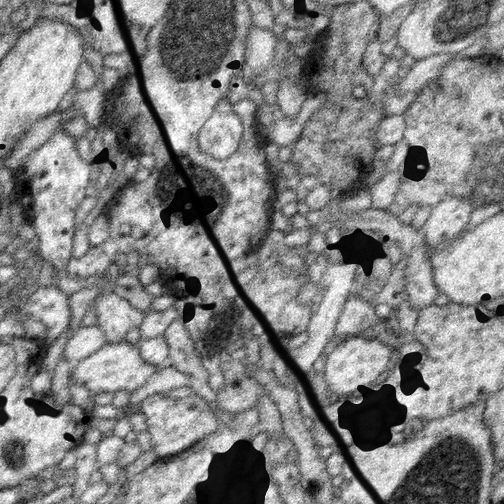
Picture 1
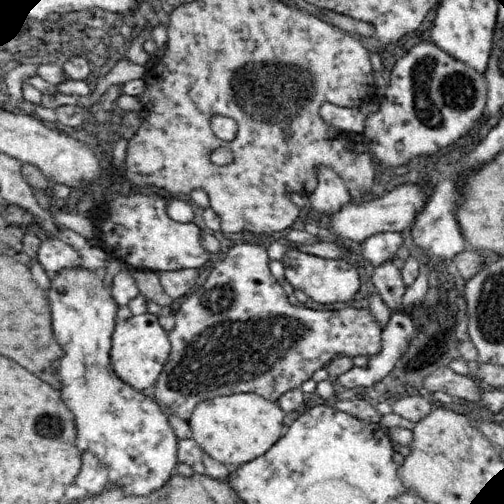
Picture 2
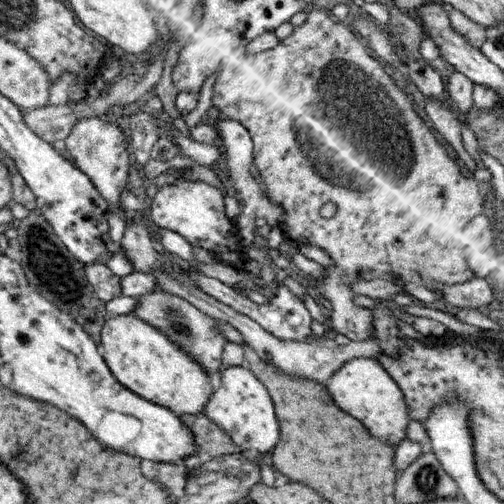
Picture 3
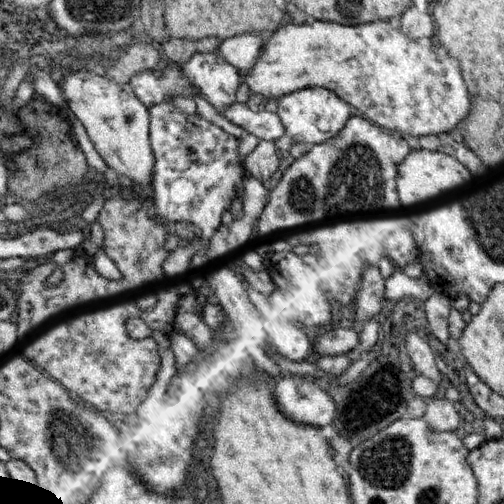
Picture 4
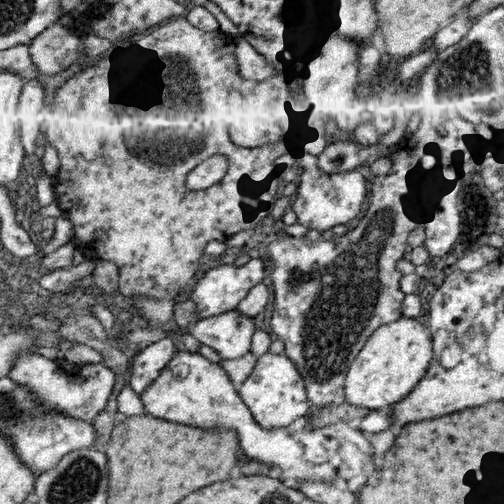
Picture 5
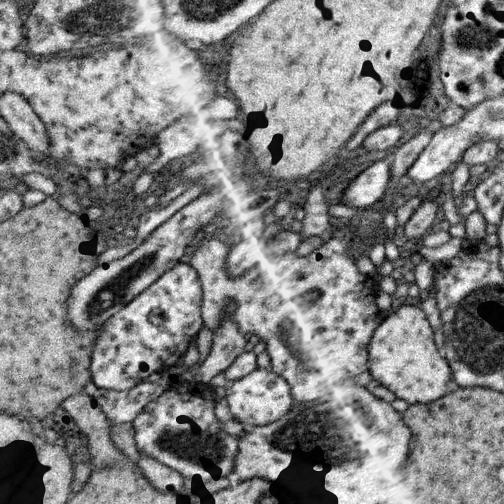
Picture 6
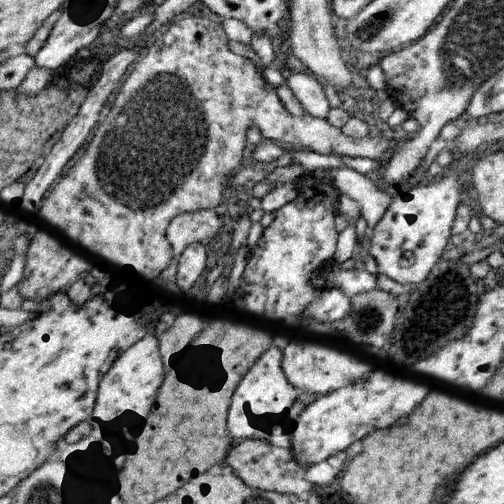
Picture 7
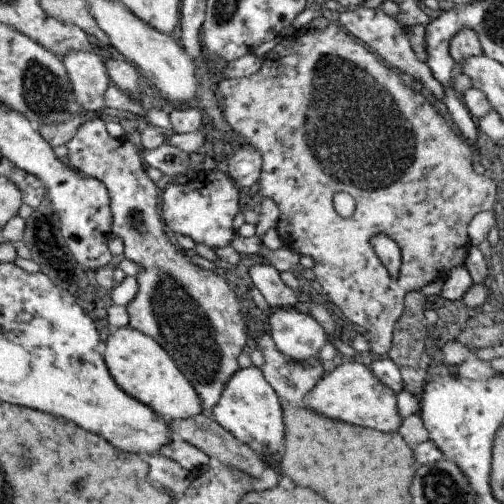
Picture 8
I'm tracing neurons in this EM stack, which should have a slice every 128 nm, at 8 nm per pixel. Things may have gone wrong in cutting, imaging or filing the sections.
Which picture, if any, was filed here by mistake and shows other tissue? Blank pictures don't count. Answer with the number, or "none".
1

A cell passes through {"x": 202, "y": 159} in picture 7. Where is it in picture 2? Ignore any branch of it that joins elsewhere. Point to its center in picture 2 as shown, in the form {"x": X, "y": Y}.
{"x": 245, "y": 56}

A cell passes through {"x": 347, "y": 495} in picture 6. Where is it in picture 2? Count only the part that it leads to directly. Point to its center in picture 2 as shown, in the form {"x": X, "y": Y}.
{"x": 126, "y": 430}

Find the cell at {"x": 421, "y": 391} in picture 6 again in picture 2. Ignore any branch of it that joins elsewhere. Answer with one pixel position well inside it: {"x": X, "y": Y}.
{"x": 236, "y": 430}

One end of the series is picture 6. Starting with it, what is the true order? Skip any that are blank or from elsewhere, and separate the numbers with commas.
6, 4, 2, 5, 8, 3, 7

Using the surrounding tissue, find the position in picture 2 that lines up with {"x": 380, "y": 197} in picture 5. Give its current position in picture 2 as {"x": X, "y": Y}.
{"x": 351, "y": 302}

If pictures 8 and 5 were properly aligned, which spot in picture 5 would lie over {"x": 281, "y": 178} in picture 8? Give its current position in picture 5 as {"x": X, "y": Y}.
{"x": 247, "y": 165}

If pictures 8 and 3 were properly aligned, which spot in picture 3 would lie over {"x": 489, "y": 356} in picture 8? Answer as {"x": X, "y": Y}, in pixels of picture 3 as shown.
{"x": 484, "y": 352}

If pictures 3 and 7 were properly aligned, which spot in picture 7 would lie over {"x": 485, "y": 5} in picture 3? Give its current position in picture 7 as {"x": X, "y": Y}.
{"x": 20, "y": 11}

